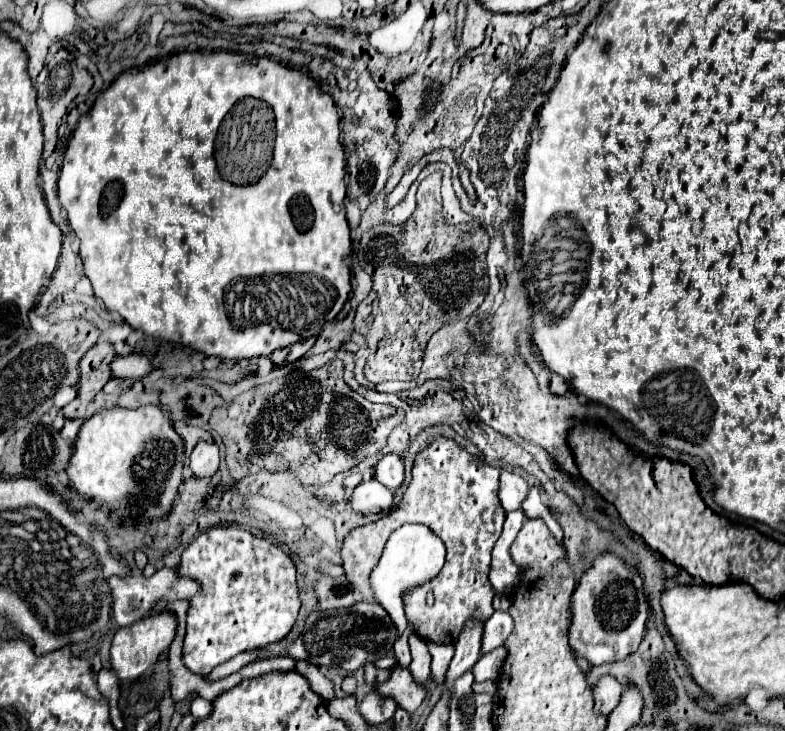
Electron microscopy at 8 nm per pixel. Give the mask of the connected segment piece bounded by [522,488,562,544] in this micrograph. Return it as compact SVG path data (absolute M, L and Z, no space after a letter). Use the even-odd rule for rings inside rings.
M530 488L526 500L522 502L522 510L528 518L542 518L546 522L546 526L550 528L552 536L558 540L558 544L562 544L562 528L556 520L556 514L542 502L538 488Z

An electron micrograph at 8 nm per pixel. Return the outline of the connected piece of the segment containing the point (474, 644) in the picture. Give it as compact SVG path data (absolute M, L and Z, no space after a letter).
M470 618L454 648L456 648L456 654L450 662L450 668L446 672L446 688L452 692L452 680L456 680L460 674L464 674L466 670L470 670L476 660L480 658L480 646L482 646L482 634L484 634L484 622L478 620L478 618Z

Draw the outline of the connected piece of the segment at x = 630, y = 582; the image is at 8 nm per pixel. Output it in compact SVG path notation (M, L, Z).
M614 552L598 554L584 570L570 604L570 646L590 664L622 660L636 652L648 622L648 598L642 578Z

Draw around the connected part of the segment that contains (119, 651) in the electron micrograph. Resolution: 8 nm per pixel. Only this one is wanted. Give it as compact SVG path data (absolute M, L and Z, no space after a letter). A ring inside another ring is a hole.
M160 612L160 614L146 616L136 624L120 628L114 634L112 648L110 648L110 664L118 672L118 678L124 684L130 684L140 674L144 674L156 662L158 654L168 650L168 646L172 644L174 636L176 636L176 626L178 626L178 622L176 622L176 616L172 612Z

